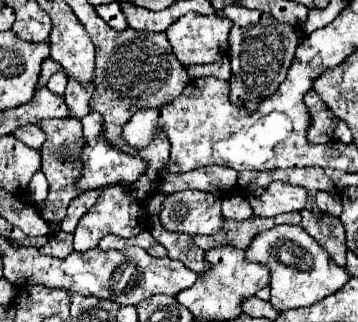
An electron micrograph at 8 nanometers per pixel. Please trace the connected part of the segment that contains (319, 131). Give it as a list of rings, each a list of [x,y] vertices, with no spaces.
[[[310,89],[304,95],[304,105],[310,113],[310,127],[308,127],[308,143],[328,143],[332,141],[332,119],[328,117],[328,107],[318,99],[318,95]]]

